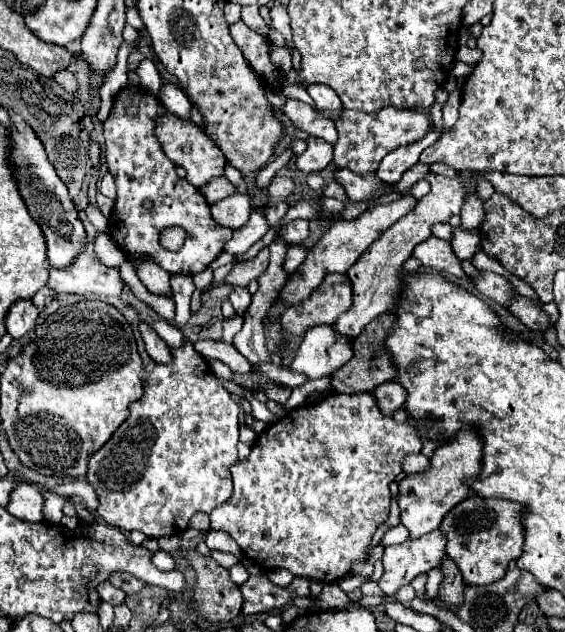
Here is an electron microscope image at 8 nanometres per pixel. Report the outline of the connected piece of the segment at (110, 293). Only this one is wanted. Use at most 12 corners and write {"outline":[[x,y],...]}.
{"outline":[[80,253],[70,267],[50,267],[56,293],[120,297],[118,269]]}

